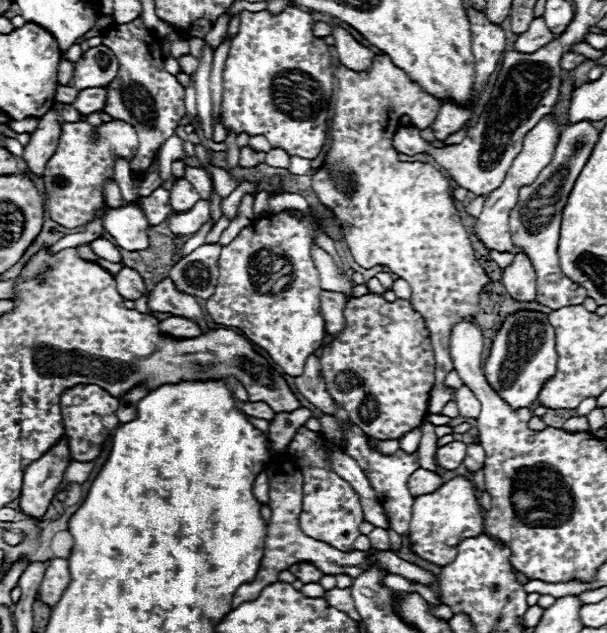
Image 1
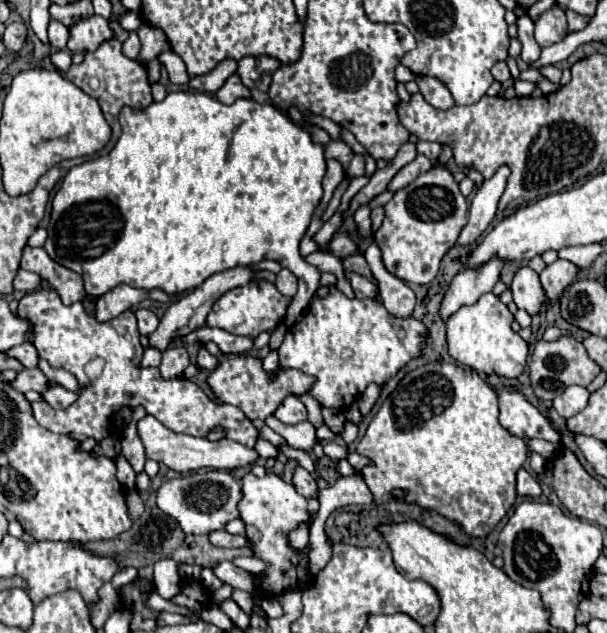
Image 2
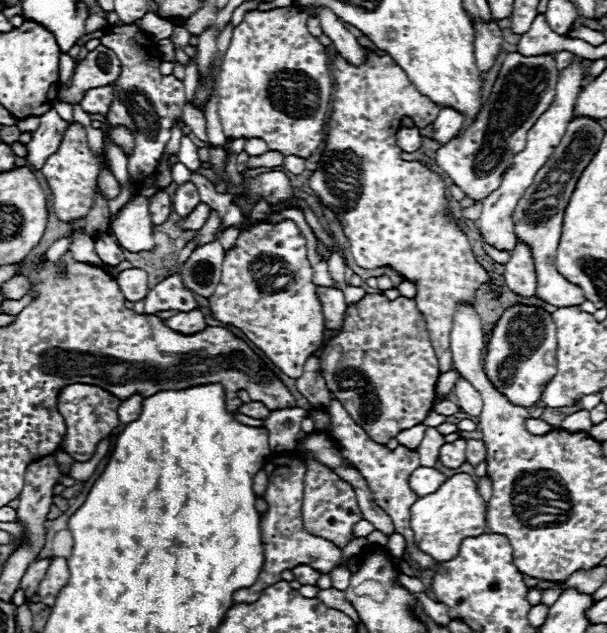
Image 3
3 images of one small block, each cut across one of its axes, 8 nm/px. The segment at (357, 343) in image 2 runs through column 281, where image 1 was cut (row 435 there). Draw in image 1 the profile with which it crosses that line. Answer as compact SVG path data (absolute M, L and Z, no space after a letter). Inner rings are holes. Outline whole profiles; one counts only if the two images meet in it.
M352 426L352 430L344 430L344 434L346 434L346 438L348 438L348 446L344 448L344 452L348 454L348 456L352 456L358 464L360 464L360 468L364 470L364 474L366 474L366 478L370 480L370 484L374 486L374 490L376 490L376 496L378 496L378 500L380 500L380 504L384 506L384 510L390 514L390 522L392 522L392 526L394 526L394 530L398 532L398 534L408 534L408 524L410 524L410 514L412 514L412 504L414 504L414 496L408 492L408 478L410 478L410 474L416 470L416 468L420 468L420 464L418 464L418 454L414 452L414 454L406 454L406 452L402 452L402 450L398 450L396 454L392 454L392 456L384 456L384 454L378 454L378 452L374 452L374 450L370 450L368 448L368 444L366 444L366 434L358 428L358 426Z

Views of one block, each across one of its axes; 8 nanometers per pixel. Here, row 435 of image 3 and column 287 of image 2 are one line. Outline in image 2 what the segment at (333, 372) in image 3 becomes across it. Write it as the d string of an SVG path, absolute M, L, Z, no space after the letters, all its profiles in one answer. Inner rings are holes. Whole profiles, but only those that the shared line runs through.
M222 354L222 358L218 358L218 366L208 376L208 386L214 392L214 396L222 404L232 404L240 408L250 420L254 418L264 420L266 416L278 410L284 398L310 392L314 382L316 378L306 376L304 372L292 370L292 368L278 366L274 372L268 372L262 366L262 358L252 356L252 354Z

